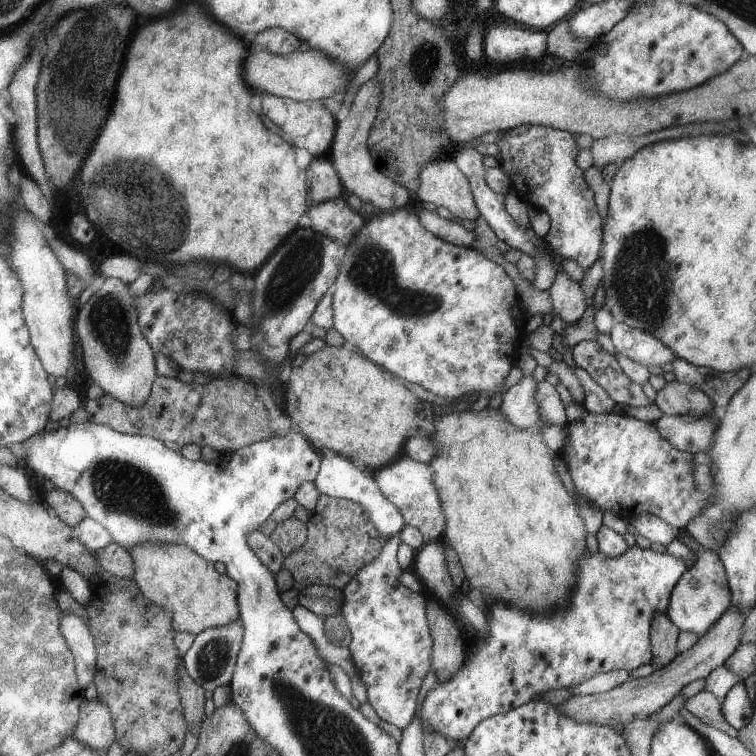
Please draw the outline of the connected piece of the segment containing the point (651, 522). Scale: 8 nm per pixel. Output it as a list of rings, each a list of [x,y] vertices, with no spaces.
[[[650,512],[636,516],[630,527],[636,535],[645,536],[652,544],[662,544],[662,546],[670,544],[680,534],[679,529],[675,529]]]

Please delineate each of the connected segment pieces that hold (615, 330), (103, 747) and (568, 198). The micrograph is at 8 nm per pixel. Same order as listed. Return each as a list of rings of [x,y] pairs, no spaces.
[[[615,322],[610,330],[612,342],[617,354],[628,356],[634,362],[650,366],[664,366],[676,356],[660,338],[652,336],[646,330],[630,328],[624,322]]]
[[[84,699],[80,715],[81,720],[73,731],[73,736],[82,744],[88,744],[90,748],[105,754],[117,738],[117,729],[112,722],[114,718],[110,714],[110,708],[100,700]]]
[[[521,126],[506,130],[502,138],[496,141],[498,155],[496,160],[504,174],[510,177],[512,187],[534,207],[544,210],[550,216],[551,225],[544,240],[550,255],[560,260],[574,260],[580,264],[584,271],[600,258],[602,250],[602,218],[596,210],[592,187],[586,184],[584,170],[576,164],[576,156],[580,152],[578,144],[574,142],[574,134],[558,128],[548,128],[548,126]]]

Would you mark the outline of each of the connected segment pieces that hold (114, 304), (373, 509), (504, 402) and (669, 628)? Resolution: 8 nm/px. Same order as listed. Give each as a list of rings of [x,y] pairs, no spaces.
[[[105,278],[92,291],[88,302],[79,307],[77,336],[81,342],[84,368],[93,382],[122,404],[142,408],[157,379],[157,358],[140,330],[134,296],[129,284],[117,278]]]
[[[324,451],[324,459],[321,462],[320,474],[314,480],[314,486],[318,488],[320,494],[330,496],[332,498],[344,498],[356,502],[364,508],[364,512],[368,514],[368,518],[372,520],[372,524],[378,528],[378,532],[384,536],[384,538],[392,538],[394,534],[398,534],[400,530],[405,527],[405,520],[400,510],[395,504],[392,504],[384,493],[378,488],[378,484],[374,480],[374,477],[370,471],[360,470],[356,468],[350,459],[334,452]]]
[[[530,354],[519,355],[519,368],[523,376],[496,401],[496,404],[500,404],[500,410],[506,416],[506,420],[516,428],[531,428],[535,424],[541,424],[535,396],[538,384],[534,376],[536,365],[536,360]]]
[[[656,613],[652,624],[652,649],[654,670],[662,670],[680,654],[677,640],[680,629],[669,619],[666,613]]]

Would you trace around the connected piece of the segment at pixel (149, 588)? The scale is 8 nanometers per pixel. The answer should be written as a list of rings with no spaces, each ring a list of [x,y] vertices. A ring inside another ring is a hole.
[[[146,542],[128,552],[135,568],[133,580],[149,600],[170,612],[177,632],[197,635],[202,630],[228,626],[241,618],[237,581],[226,573],[219,573],[213,561],[198,556],[189,545]]]

